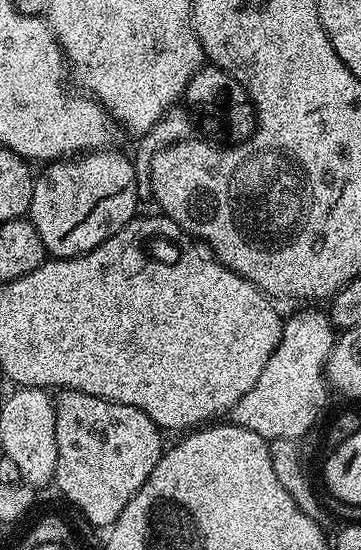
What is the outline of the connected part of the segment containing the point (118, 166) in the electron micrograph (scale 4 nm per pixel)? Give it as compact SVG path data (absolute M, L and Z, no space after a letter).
M116 148L89 150L71 158L53 160L35 175L32 184L32 199L27 217L38 228L45 251L52 258L77 258L80 254L98 248L110 236L120 231L131 218L137 217L136 210L136 168L131 157L119 154Z

